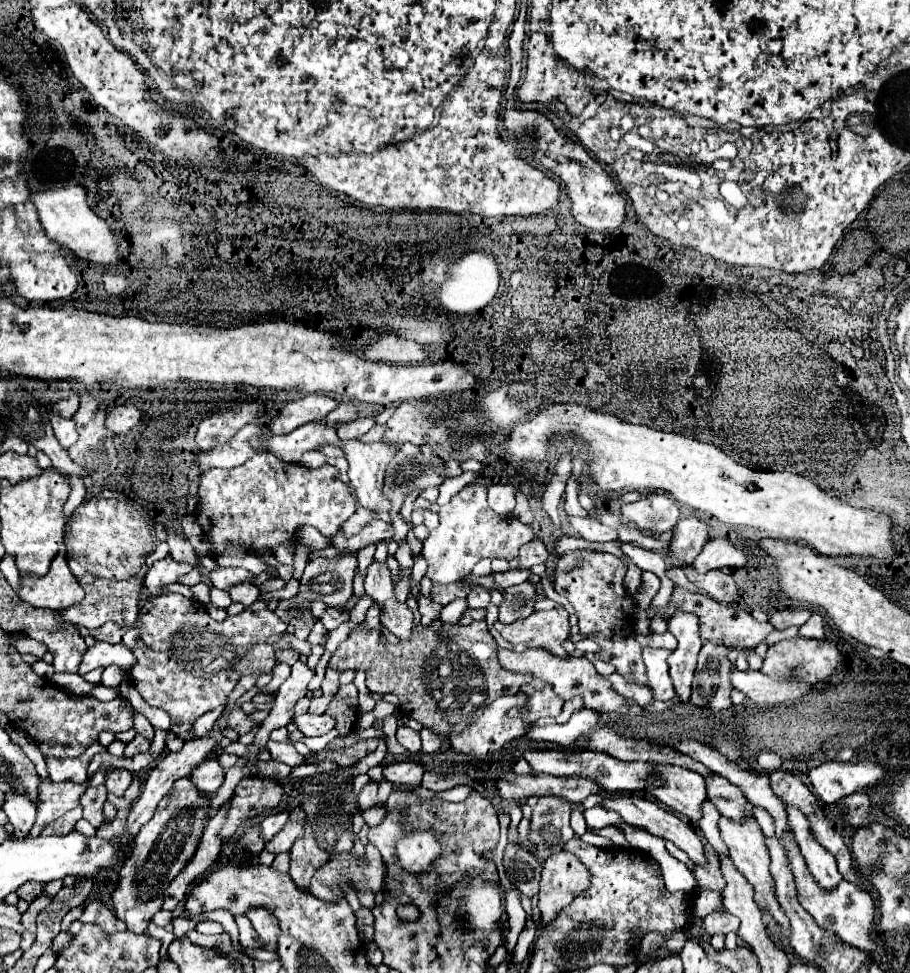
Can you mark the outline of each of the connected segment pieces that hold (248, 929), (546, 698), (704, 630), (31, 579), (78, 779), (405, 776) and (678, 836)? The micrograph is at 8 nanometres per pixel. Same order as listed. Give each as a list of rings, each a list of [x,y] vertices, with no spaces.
[[[244,914],[236,916],[236,924],[238,924],[238,930],[240,930],[240,944],[242,944],[244,948],[252,948],[252,950],[262,948],[262,944],[258,942],[260,938],[258,938],[256,930],[252,928],[250,920],[248,920]]]
[[[530,680],[520,688],[522,694],[526,694],[526,706],[524,708],[512,708],[508,712],[510,718],[520,718],[526,724],[534,724],[542,716],[556,718],[562,712],[564,700],[552,690],[552,686],[544,680]]]
[[[674,586],[674,590],[672,590],[672,596],[670,596],[670,600],[668,600],[668,606],[666,608],[648,608],[646,610],[646,616],[648,616],[648,620],[652,620],[656,614],[660,614],[664,620],[670,620],[672,616],[674,616],[674,610],[682,610],[682,612],[692,612],[692,614],[696,614],[698,616],[698,624],[700,624],[700,638],[702,638],[702,642],[714,642],[714,644],[722,644],[722,646],[726,646],[728,650],[740,650],[740,654],[738,654],[738,658],[736,658],[736,668],[742,668],[742,670],[746,670],[748,668],[748,662],[746,662],[746,656],[744,656],[744,652],[746,650],[754,650],[770,632],[772,632],[772,628],[770,628],[770,622],[758,622],[758,620],[754,620],[748,612],[744,612],[744,610],[736,610],[736,608],[732,608],[732,606],[722,606],[720,602],[716,602],[716,600],[712,600],[712,598],[708,598],[708,596],[704,596],[704,594],[694,594],[694,592],[688,592],[686,588],[682,588],[682,586]]]
[[[58,552],[46,576],[20,572],[20,590],[16,594],[36,608],[64,610],[70,604],[80,602],[84,590],[66,564],[66,552]]]
[[[99,742],[89,746],[78,758],[59,760],[45,757],[48,774],[53,782],[72,781],[77,784],[84,783],[87,779],[87,767],[96,753],[105,752],[106,747]]]
[[[398,762],[398,764],[390,764],[384,768],[384,780],[396,784],[396,786],[420,786],[422,782],[422,772],[424,766],[414,764],[414,762]]]
[[[610,794],[606,796],[606,800],[602,802],[604,808],[610,808],[610,810],[616,810],[626,822],[634,824],[634,826],[642,826],[646,828],[648,832],[664,838],[664,840],[672,840],[678,848],[682,848],[692,862],[696,864],[702,864],[704,860],[704,850],[702,850],[702,840],[696,836],[696,832],[692,830],[692,826],[688,822],[682,822],[680,818],[676,818],[674,814],[662,810],[658,804],[646,800],[646,798],[638,798],[638,796],[628,796],[628,794]]]

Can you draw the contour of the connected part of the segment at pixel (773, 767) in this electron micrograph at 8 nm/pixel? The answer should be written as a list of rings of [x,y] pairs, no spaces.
[[[762,752],[762,754],[758,754],[756,762],[758,762],[760,770],[762,770],[762,772],[766,772],[766,774],[780,770],[780,764],[782,764],[780,756],[774,756],[772,752]]]

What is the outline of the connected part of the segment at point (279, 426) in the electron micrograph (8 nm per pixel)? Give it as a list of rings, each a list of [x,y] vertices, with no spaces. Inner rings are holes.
[[[308,394],[308,396],[300,398],[300,400],[288,402],[284,406],[284,410],[270,422],[268,430],[272,434],[290,434],[292,430],[296,430],[302,424],[320,422],[336,406],[338,406],[338,402],[334,402],[328,396]]]

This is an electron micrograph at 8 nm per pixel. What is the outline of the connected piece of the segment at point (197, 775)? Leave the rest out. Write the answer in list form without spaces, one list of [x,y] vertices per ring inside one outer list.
[[[204,760],[190,772],[190,780],[202,792],[216,792],[222,786],[224,770],[216,760]]]

